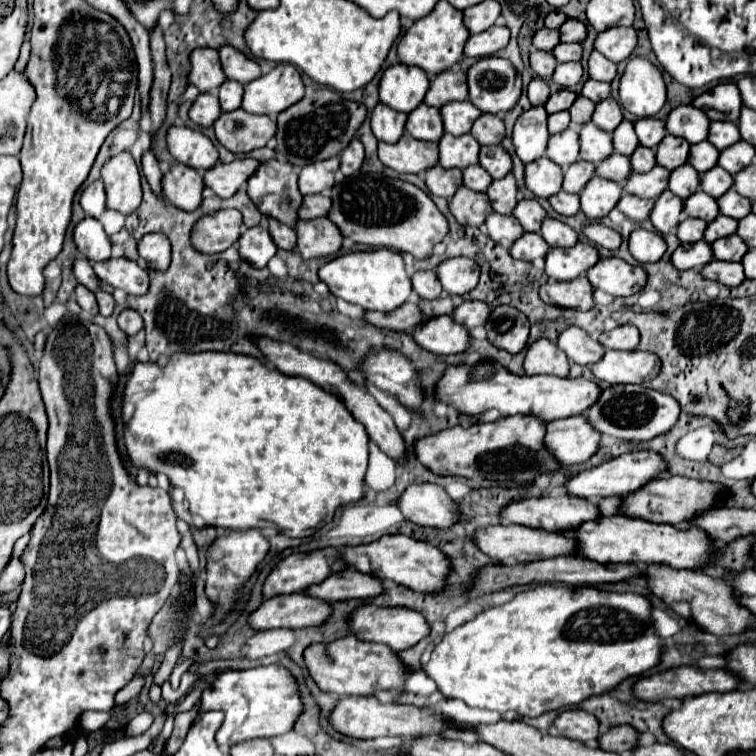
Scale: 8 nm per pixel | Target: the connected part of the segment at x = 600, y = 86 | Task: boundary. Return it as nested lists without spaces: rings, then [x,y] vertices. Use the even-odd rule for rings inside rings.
[[[589,79],[585,85],[583,85],[583,91],[581,95],[591,99],[593,103],[599,103],[603,99],[607,99],[611,93],[611,85],[609,83],[601,83],[601,81],[595,81],[595,79]]]

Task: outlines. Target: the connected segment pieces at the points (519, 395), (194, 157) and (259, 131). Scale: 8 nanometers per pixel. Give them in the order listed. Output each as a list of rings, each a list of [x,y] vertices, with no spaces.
[[[449,365],[437,383],[437,399],[471,415],[481,415],[497,407],[501,415],[507,417],[517,413],[535,413],[537,417],[543,417],[543,421],[553,421],[581,415],[599,399],[603,391],[595,381],[587,379],[563,379],[553,375],[515,377],[513,373],[507,373],[507,369],[497,369],[497,377],[493,377],[493,373],[495,365]]]
[[[171,127],[167,133],[167,145],[171,155],[193,169],[211,169],[219,163],[219,153],[213,141],[201,131],[193,131],[189,127]]]
[[[245,109],[223,113],[215,121],[217,141],[231,153],[249,153],[275,137],[277,123],[269,115],[251,115]]]

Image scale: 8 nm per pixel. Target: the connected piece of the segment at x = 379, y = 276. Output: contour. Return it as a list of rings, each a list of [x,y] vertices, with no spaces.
[[[375,249],[375,251],[359,251],[341,255],[319,269],[321,281],[325,281],[335,297],[343,297],[349,303],[361,305],[367,311],[393,311],[403,305],[413,289],[411,279],[405,273],[403,257],[389,249]]]

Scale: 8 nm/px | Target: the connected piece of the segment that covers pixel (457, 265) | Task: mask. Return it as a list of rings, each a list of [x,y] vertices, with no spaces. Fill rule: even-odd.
[[[453,257],[437,267],[437,277],[449,295],[467,295],[479,283],[479,265],[467,257]]]

